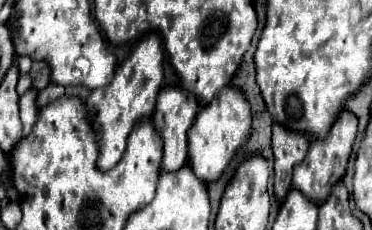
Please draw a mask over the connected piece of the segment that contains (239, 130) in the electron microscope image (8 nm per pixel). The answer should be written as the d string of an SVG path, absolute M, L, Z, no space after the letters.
M226 85L214 97L214 103L202 105L192 129L188 131L188 165L192 167L196 177L200 177L204 183L216 181L230 163L236 149L248 139L250 123L252 123L250 103L246 101L244 93L238 87Z

